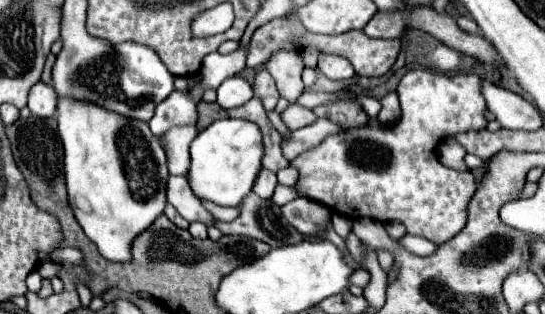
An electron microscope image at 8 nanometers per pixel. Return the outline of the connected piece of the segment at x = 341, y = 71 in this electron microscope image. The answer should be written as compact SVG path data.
M321 53L317 67L321 69L321 73L325 77L335 79L335 81L339 81L339 79L351 79L355 75L353 65L347 59L337 57L337 55L325 55L325 53Z

